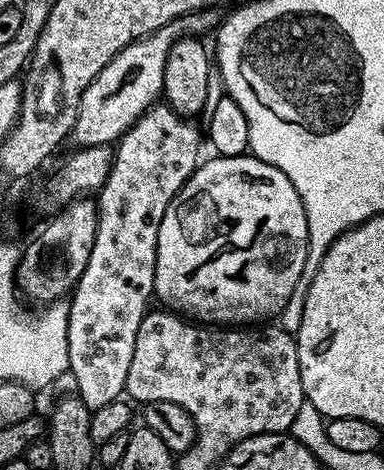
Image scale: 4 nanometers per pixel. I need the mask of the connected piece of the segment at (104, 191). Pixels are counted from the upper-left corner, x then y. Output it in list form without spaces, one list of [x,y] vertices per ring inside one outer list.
[[[155,105],[145,111],[118,140],[114,147],[112,169],[97,192],[98,224],[92,257],[88,257],[88,265],[68,299],[68,375],[74,378],[78,386],[76,394],[90,411],[100,409],[100,405],[108,405],[108,401],[123,398],[126,390],[128,365],[132,365],[132,349],[136,349],[136,329],[140,329],[140,321],[146,316],[154,295],[160,221],[174,194],[185,185],[200,162],[198,131],[190,123],[193,122],[176,114],[169,105]]]

